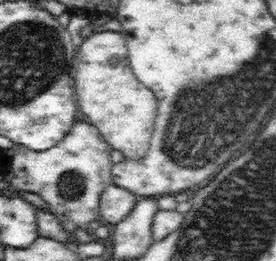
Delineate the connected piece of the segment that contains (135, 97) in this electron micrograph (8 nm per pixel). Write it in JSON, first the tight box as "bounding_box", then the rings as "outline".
{"bounding_box":[72,31,156,160],"outline":[[[116,31],[93,32],[76,48],[72,77],[77,104],[90,123],[96,121],[112,151],[119,150],[126,160],[142,160],[149,150],[156,119],[156,97],[132,73],[126,39]]]}

